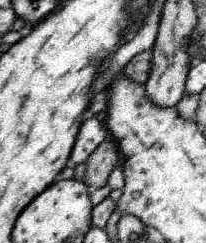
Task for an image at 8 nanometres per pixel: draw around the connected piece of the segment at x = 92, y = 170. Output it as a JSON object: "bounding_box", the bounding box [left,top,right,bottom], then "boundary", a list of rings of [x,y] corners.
{"bounding_box":[84,137,122,191],"boundary":[[[111,137],[103,142],[85,161],[84,183],[93,191],[108,184],[111,171],[121,166],[122,156]]]}

